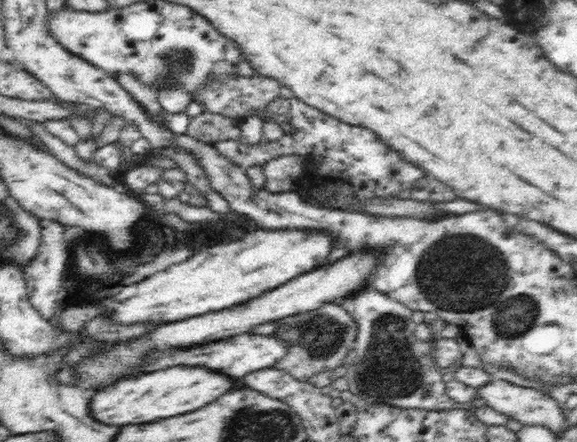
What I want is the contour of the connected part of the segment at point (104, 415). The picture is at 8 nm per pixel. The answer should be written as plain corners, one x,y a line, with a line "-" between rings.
173,366
157,372
139,374
135,378
115,382
107,388
99,388
96,390
97,394
91,398
91,412
93,416
97,416
97,420
113,426
143,424
203,408
205,404
229,392
231,388
235,388
235,380
221,372
211,372
201,366

